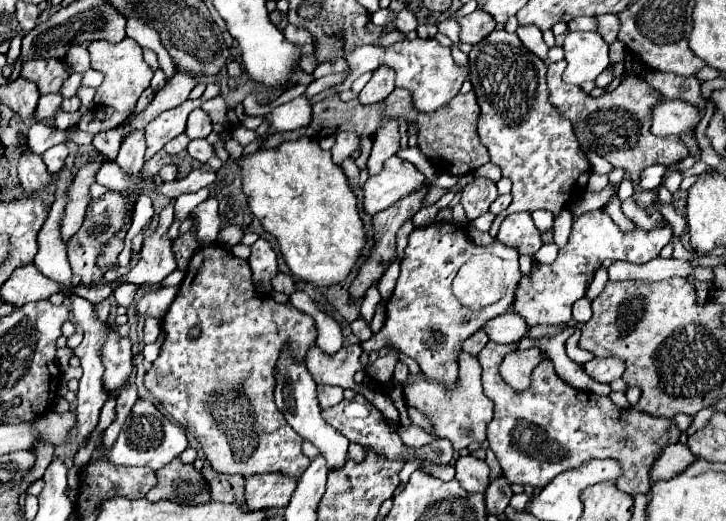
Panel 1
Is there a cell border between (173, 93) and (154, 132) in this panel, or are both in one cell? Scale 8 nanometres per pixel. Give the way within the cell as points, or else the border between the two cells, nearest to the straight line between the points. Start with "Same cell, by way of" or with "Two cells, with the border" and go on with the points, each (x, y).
Two cells, with the border (144, 130), (155, 117), (169, 109), (178, 107), (189, 98)

